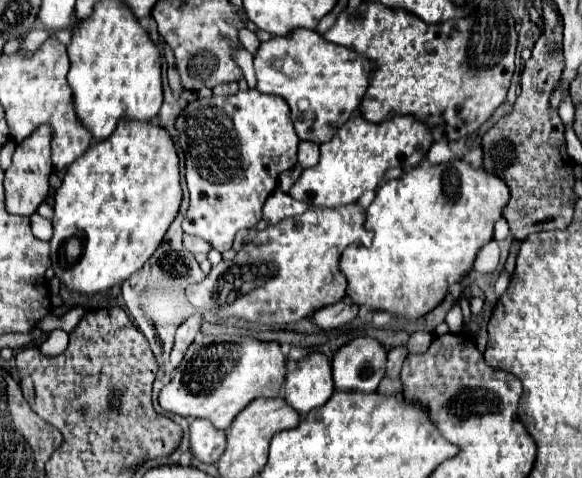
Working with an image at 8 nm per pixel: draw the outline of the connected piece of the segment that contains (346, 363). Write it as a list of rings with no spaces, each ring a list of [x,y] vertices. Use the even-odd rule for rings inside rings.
[[[355,338],[333,356],[333,380],[339,390],[375,392],[385,376],[387,352],[375,338]]]

